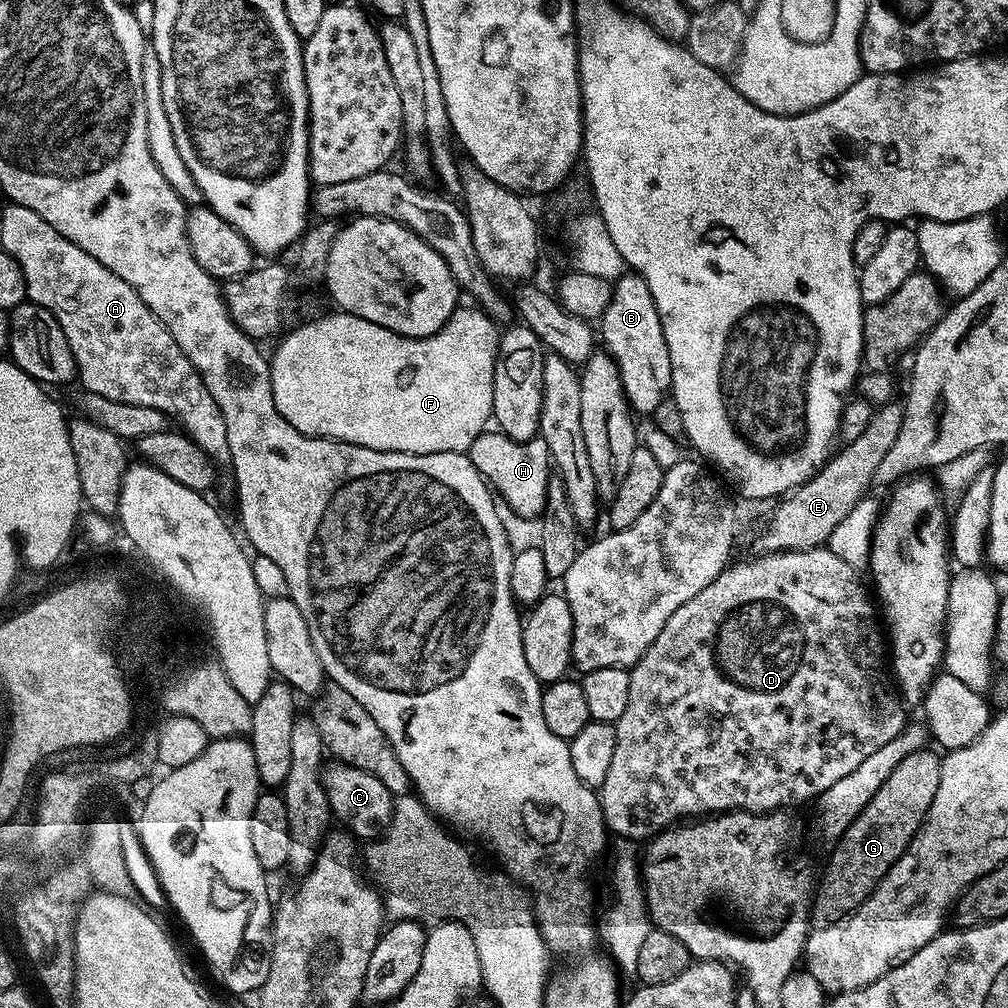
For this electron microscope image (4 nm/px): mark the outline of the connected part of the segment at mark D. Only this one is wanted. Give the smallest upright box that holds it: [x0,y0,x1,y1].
[598,546,906,842]

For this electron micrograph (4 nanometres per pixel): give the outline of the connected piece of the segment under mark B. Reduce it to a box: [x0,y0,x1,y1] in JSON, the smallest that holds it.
[598,270,672,413]

